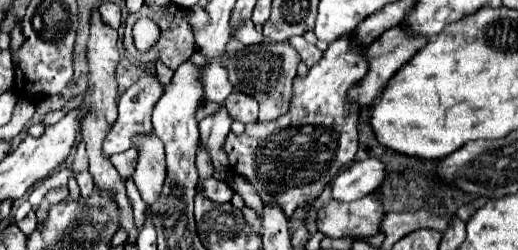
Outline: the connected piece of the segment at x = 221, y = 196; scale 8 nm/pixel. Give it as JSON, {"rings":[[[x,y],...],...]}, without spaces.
{"rings":[[[207,178],[207,180],[199,182],[199,184],[197,184],[197,190],[199,190],[205,198],[209,198],[209,200],[213,200],[213,202],[219,202],[219,204],[229,202],[231,196],[233,196],[233,190],[231,190],[225,182],[219,182],[219,180],[215,180],[215,178]]]}

